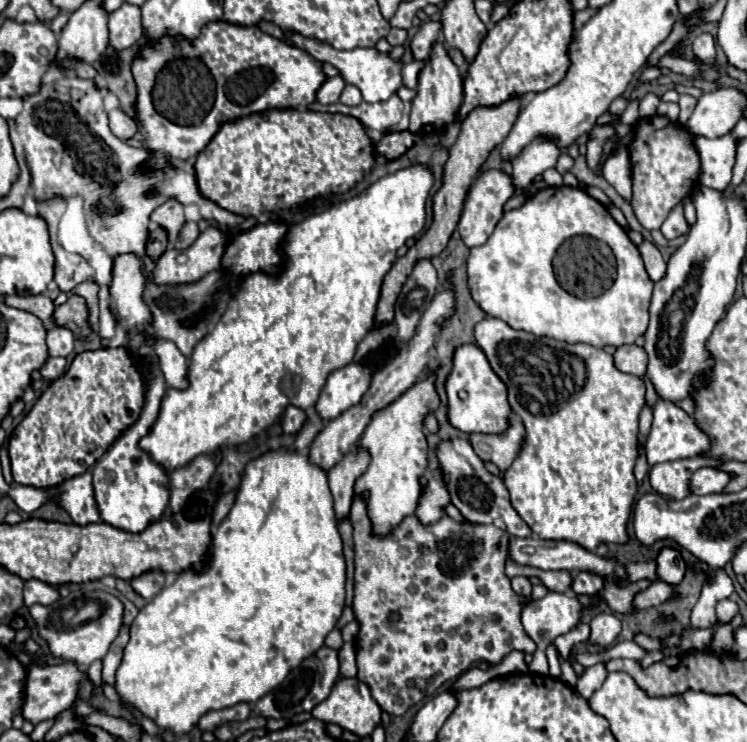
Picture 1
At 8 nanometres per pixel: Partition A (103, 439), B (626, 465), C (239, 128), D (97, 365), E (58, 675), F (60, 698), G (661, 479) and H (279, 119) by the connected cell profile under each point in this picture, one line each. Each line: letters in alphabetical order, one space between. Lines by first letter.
A D
B
C H
E F
G

